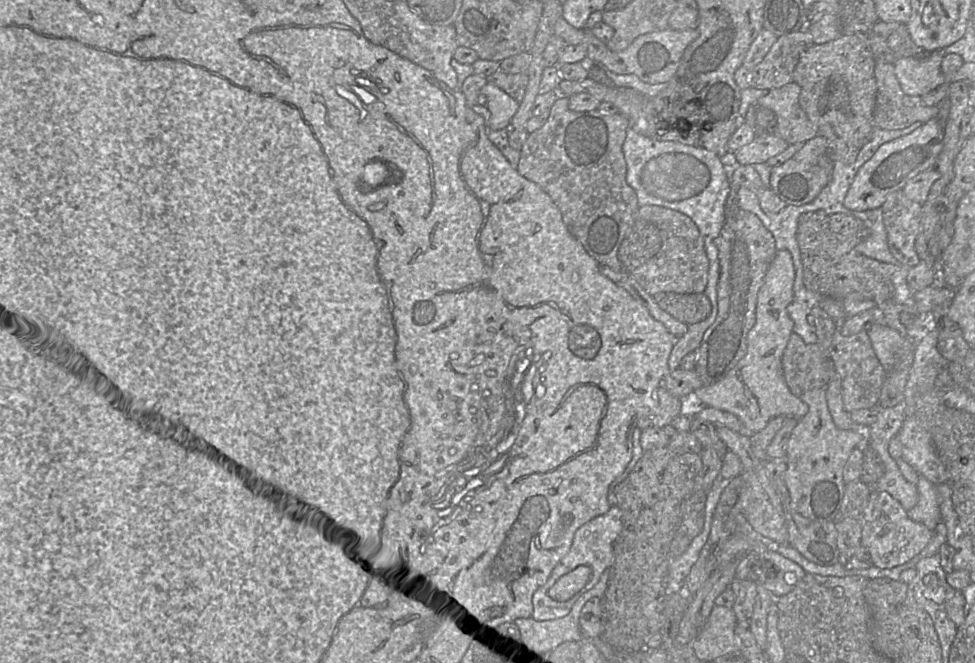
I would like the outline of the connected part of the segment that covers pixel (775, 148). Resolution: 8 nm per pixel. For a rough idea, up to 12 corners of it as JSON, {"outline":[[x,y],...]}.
{"outline":[[774,135],[756,136],[735,151],[739,165],[765,163],[788,146]]}

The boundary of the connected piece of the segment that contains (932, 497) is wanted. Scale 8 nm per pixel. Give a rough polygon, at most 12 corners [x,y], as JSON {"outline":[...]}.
{"outline":[[920,476],[912,520],[936,530],[941,512],[934,484]]}

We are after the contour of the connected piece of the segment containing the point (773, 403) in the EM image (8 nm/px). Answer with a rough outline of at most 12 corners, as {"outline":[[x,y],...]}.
{"outline":[[778,250],[758,292],[745,356],[685,398],[752,434],[808,405],[784,377],[795,269]]}

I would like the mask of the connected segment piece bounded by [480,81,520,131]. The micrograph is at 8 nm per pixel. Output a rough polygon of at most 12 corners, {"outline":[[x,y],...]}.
{"outline":[[488,81],[480,93],[488,131],[505,129],[520,104]]}

